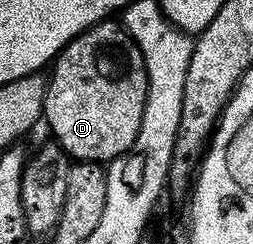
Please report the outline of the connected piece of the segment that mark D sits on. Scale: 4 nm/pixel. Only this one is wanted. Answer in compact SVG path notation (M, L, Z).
M115 21L95 24L67 44L53 60L49 71L43 119L52 131L54 142L66 152L72 160L106 164L133 145L137 129L141 129L141 113L145 113L147 96L147 70L141 57L141 49L131 40L131 36Z

